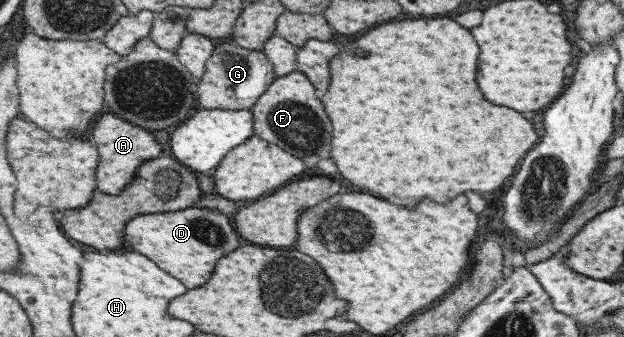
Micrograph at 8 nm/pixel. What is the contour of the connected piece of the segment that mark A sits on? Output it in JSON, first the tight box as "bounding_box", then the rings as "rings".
{"bounding_box":[90,111,161,195],"rings":[[[111,111],[99,115],[90,127],[90,137],[96,146],[99,161],[96,167],[96,189],[107,195],[117,195],[132,182],[138,167],[148,159],[158,158],[161,153],[159,143],[153,135],[138,125],[117,117]]]}

